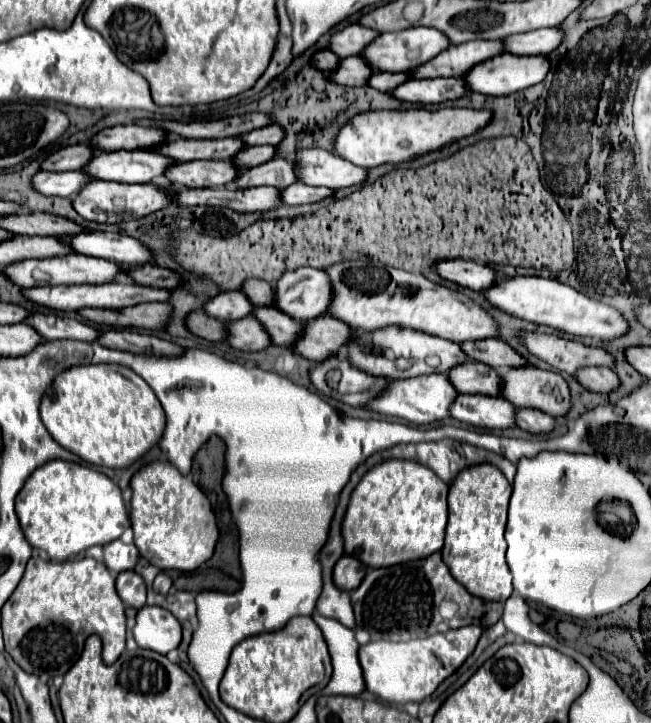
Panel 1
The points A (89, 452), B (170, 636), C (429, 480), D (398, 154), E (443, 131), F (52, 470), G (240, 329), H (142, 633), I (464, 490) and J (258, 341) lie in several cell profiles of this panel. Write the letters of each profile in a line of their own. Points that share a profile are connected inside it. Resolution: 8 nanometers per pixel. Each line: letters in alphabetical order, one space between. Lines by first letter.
A
B H
C
D E
F
G J
I

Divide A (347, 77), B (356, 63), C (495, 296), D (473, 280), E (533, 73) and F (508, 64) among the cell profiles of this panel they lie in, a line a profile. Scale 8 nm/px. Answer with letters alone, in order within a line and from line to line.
A B
C
D
E F

